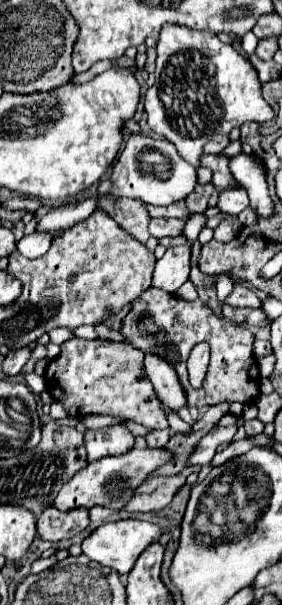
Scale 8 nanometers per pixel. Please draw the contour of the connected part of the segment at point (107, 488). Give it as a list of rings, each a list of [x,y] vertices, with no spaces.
[[[131,448],[127,454],[119,454],[115,458],[99,458],[89,460],[79,474],[69,478],[63,484],[63,490],[59,490],[55,498],[55,506],[59,510],[71,510],[71,508],[91,508],[91,506],[105,506],[109,510],[123,510],[127,502],[133,498],[135,490],[151,476],[159,466],[171,462],[171,452],[167,448],[145,448],[137,450]]]

